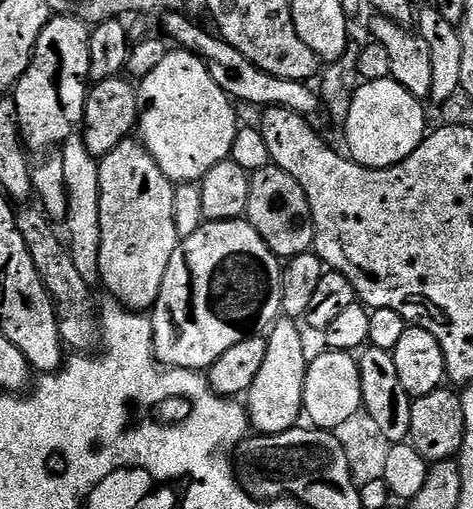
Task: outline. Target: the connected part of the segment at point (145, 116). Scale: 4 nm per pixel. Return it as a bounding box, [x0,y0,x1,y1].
[138,49,238,184]

